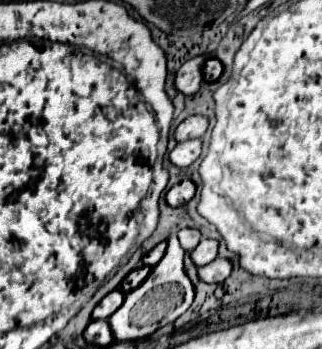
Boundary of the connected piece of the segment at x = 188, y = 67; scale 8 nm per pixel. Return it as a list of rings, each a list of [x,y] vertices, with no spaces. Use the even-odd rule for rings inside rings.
[[[201,54],[195,56],[191,60],[187,60],[175,74],[175,86],[179,92],[183,92],[185,96],[191,96],[199,90],[201,82],[203,82],[203,62],[211,58],[211,54]]]

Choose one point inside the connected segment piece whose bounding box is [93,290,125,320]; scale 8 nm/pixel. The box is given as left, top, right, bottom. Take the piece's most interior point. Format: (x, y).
(113, 300)

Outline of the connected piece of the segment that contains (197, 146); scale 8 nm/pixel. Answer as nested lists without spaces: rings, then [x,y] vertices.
[[[193,138],[193,140],[187,140],[187,142],[179,142],[173,148],[173,152],[169,154],[169,158],[175,166],[185,168],[185,166],[193,164],[199,158],[201,148],[203,148],[203,138]]]

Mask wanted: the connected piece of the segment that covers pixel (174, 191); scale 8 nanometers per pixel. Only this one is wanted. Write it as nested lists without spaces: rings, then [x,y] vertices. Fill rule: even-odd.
[[[183,180],[183,182],[175,184],[175,186],[167,192],[167,204],[173,206],[173,208],[183,206],[183,204],[187,204],[187,202],[195,196],[195,190],[197,190],[197,186],[195,186],[193,180]]]

